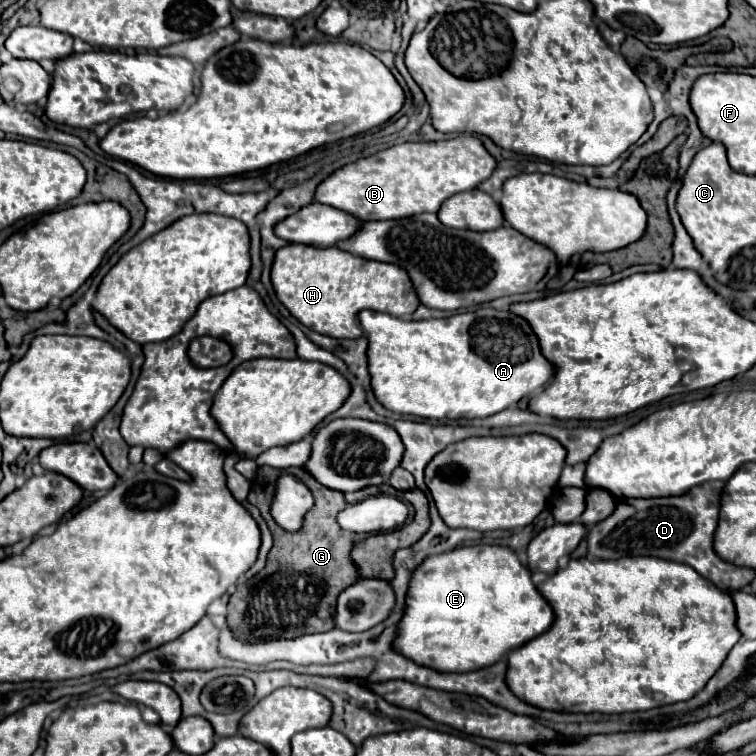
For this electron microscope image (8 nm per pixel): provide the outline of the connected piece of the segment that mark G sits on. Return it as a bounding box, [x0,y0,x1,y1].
[228,468,366,644]

